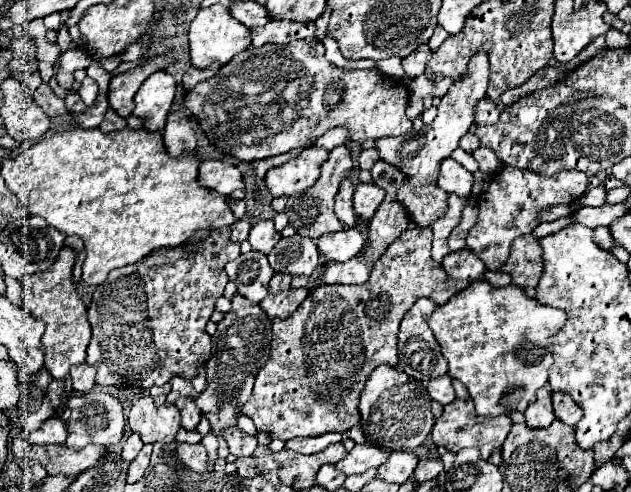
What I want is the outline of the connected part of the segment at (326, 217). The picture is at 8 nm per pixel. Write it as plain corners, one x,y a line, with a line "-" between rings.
338,145
330,151
328,159
322,163
322,169
320,169
320,177
316,179
316,183
306,189
304,197
290,197
288,203
286,203
286,215
290,219
290,225
300,233
300,235
306,235
306,237
312,237
312,239
318,239
326,233
332,233
332,231
342,231
344,225
336,219
334,215
334,197
340,189
340,183
352,173
352,155
350,155
350,149
346,145

